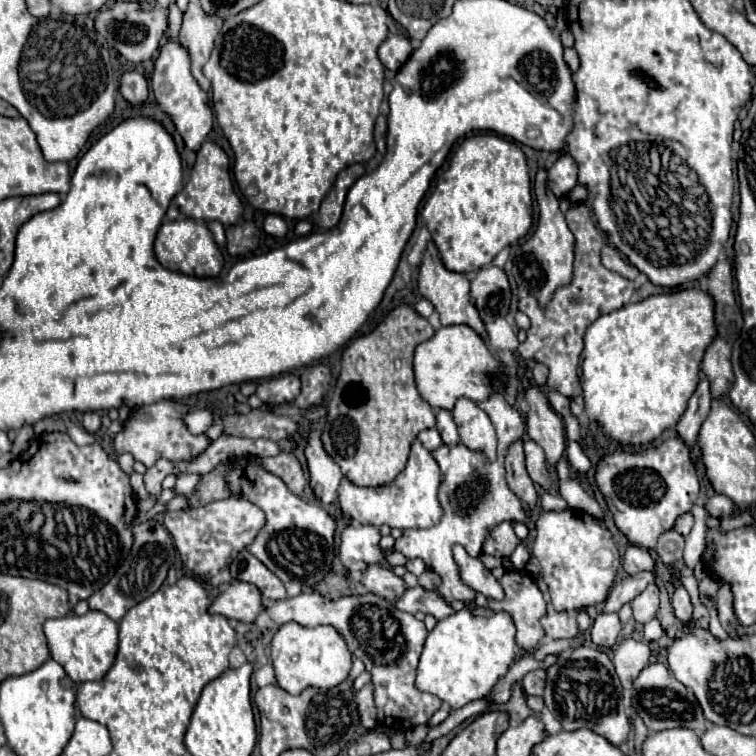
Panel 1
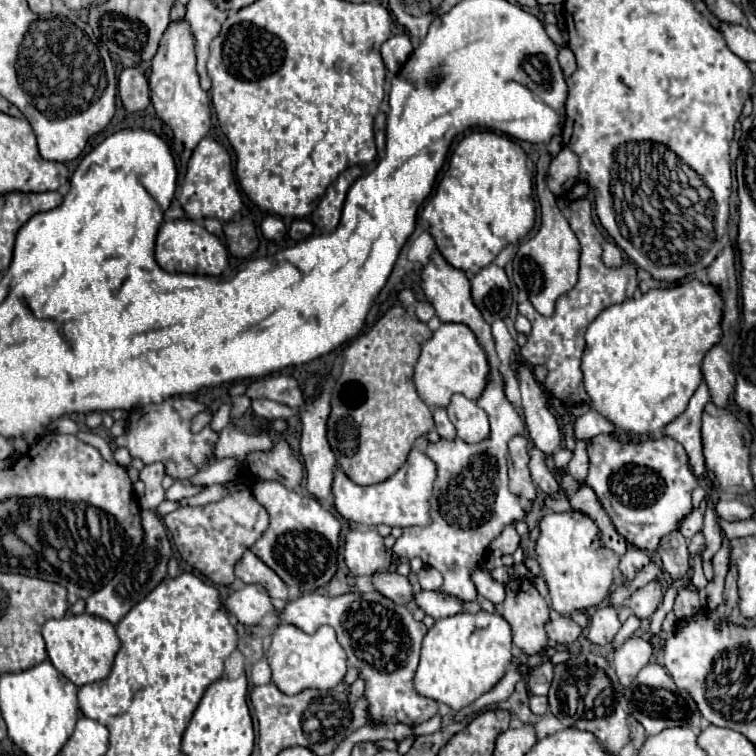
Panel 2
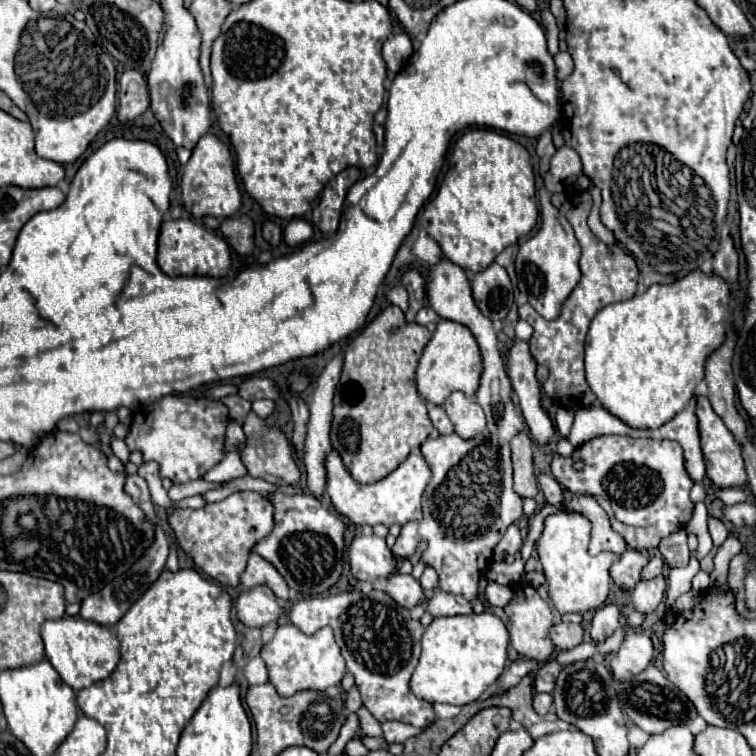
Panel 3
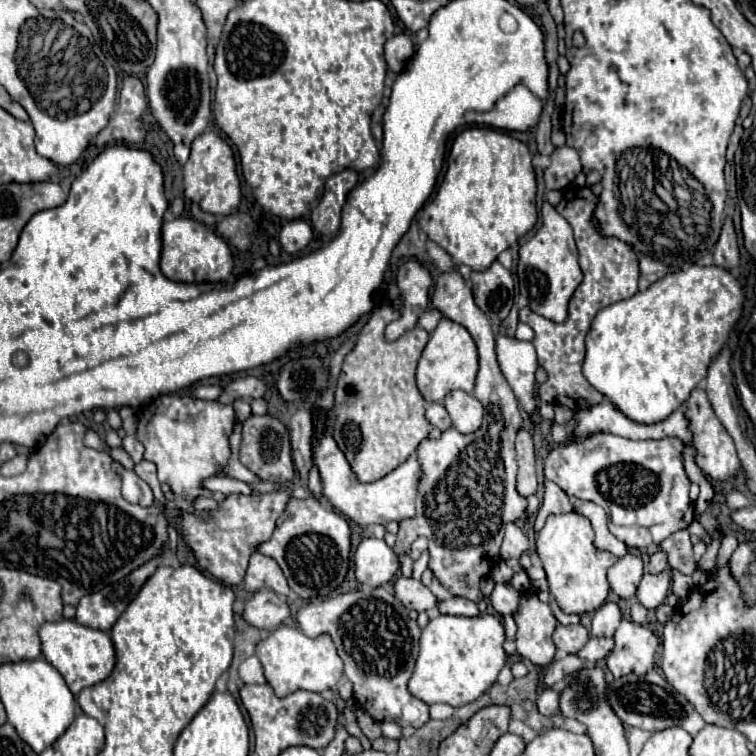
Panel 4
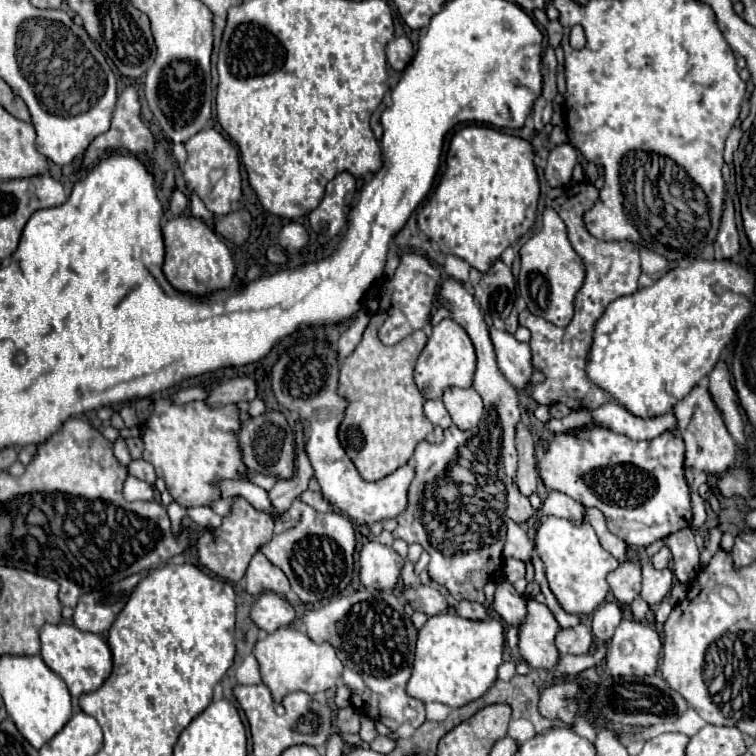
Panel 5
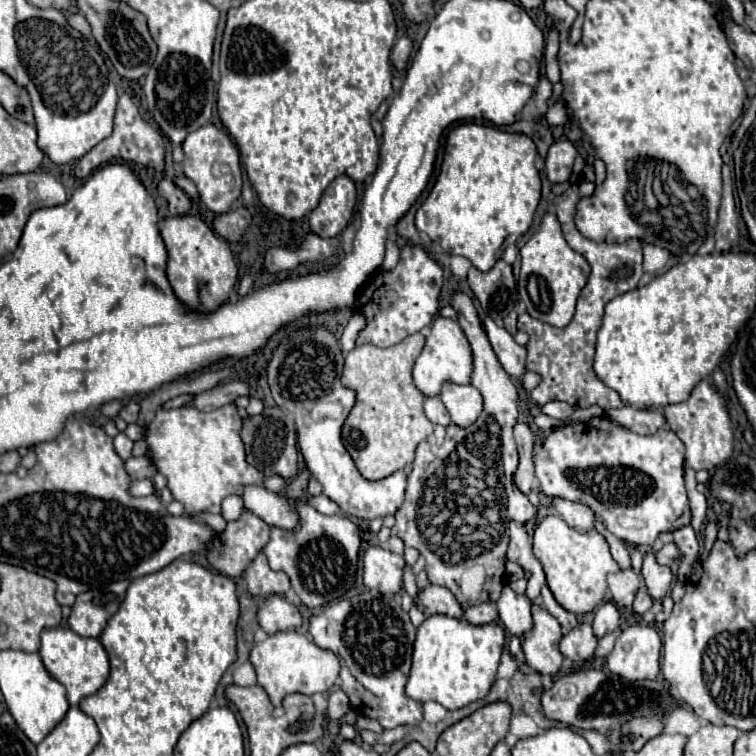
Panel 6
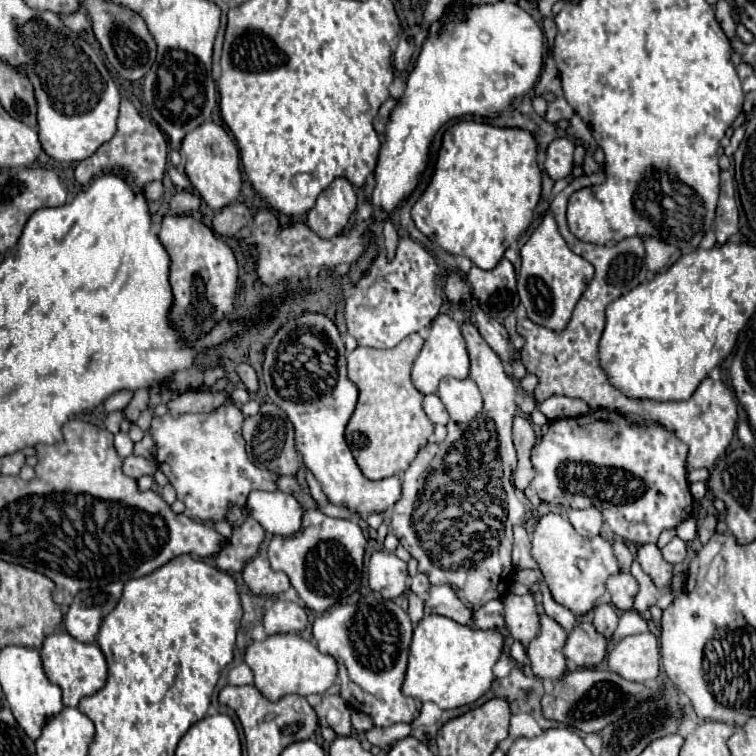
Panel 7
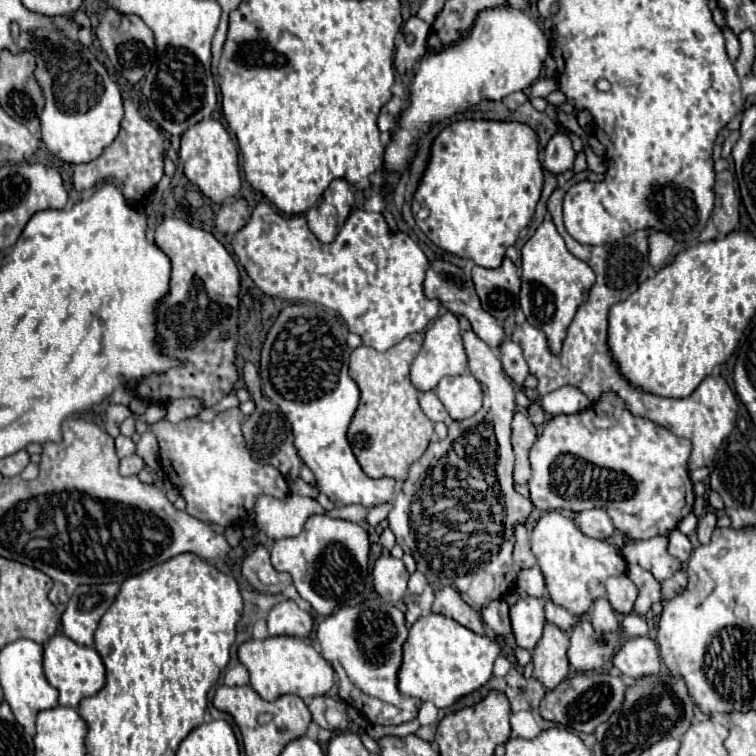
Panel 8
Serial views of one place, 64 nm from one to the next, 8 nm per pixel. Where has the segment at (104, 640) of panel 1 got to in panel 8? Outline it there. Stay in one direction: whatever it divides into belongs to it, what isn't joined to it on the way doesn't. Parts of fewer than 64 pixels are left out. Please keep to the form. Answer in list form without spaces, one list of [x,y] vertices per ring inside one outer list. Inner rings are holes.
[[[64,634],[52,636],[44,644],[44,674],[48,682],[60,692],[60,704],[76,708],[86,696],[94,696],[104,686],[104,662],[96,648],[80,646]]]

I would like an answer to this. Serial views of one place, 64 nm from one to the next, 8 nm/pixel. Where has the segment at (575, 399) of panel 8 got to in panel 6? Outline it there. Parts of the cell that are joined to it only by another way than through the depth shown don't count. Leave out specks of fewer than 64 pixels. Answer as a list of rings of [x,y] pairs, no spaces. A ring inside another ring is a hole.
[[[558,400],[548,402],[548,404],[542,406],[542,412],[548,414],[548,416],[552,416],[552,418],[568,418],[574,410],[576,410],[574,406],[566,404],[566,402],[558,402]]]

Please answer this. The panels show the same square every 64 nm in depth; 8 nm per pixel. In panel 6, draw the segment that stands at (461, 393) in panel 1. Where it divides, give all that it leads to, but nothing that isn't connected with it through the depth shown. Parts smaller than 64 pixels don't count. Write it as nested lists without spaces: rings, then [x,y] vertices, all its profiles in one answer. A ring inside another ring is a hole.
[[[436,318],[432,324],[432,332],[426,338],[426,346],[422,354],[416,358],[414,372],[412,372],[416,388],[424,396],[438,396],[442,390],[442,384],[454,382],[454,384],[470,384],[472,378],[472,350],[466,334],[458,326],[456,320],[450,318]]]

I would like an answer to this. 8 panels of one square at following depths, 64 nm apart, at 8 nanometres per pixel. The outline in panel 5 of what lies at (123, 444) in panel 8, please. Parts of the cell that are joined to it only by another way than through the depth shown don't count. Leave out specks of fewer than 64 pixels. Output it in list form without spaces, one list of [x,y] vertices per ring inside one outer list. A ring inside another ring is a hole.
[[[118,438],[118,440],[114,442],[114,456],[116,456],[116,460],[118,460],[122,466],[128,466],[128,464],[132,462],[130,452],[128,452],[128,448],[126,448],[126,444],[124,444],[124,438]]]

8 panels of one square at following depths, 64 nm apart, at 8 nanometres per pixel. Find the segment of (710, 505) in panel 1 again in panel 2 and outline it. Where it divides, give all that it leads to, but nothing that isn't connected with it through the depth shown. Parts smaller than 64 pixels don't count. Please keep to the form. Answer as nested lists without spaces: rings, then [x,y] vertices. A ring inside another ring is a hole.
[[[720,498],[714,506],[716,514],[728,522],[738,522],[744,518],[752,518],[752,506],[740,502],[738,498]]]

